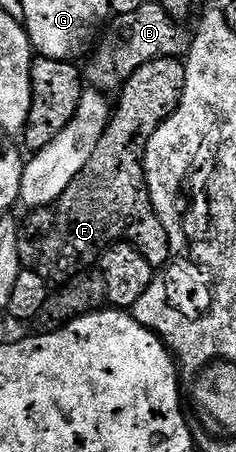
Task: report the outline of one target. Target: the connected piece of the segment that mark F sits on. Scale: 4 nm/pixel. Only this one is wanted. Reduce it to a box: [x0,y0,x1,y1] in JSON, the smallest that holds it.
[18,58,185,284]

